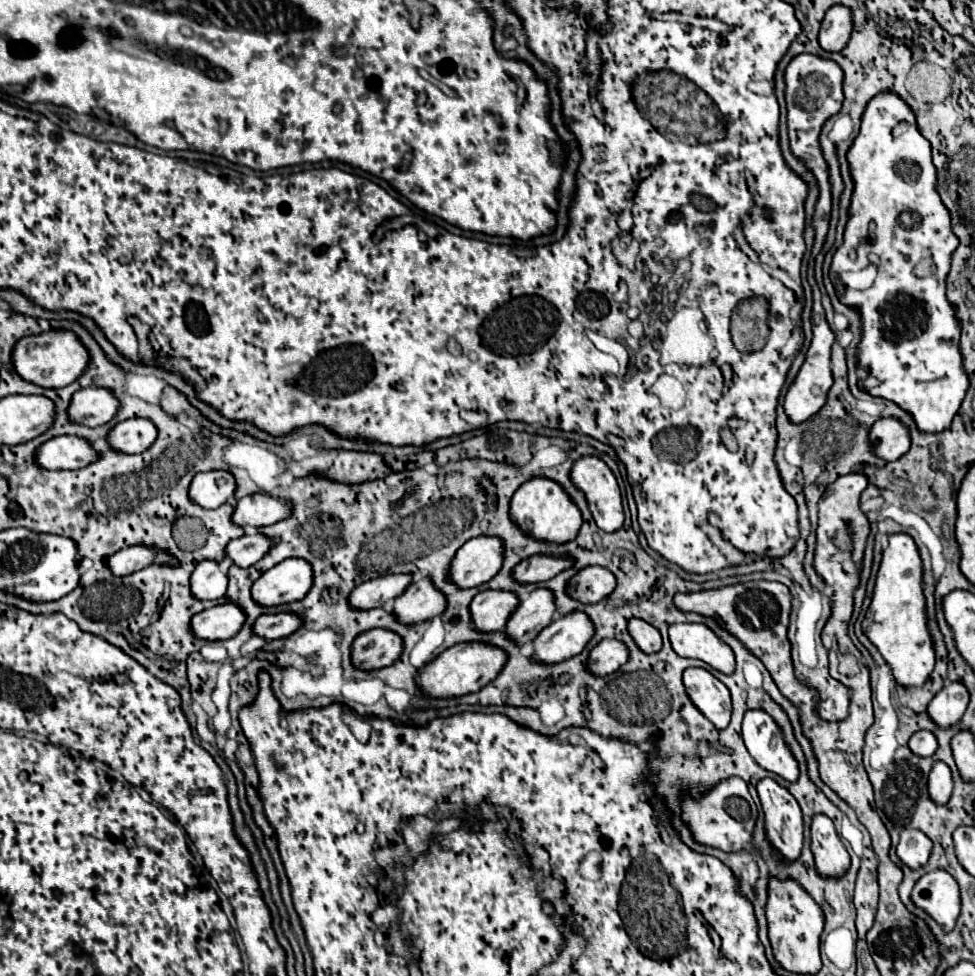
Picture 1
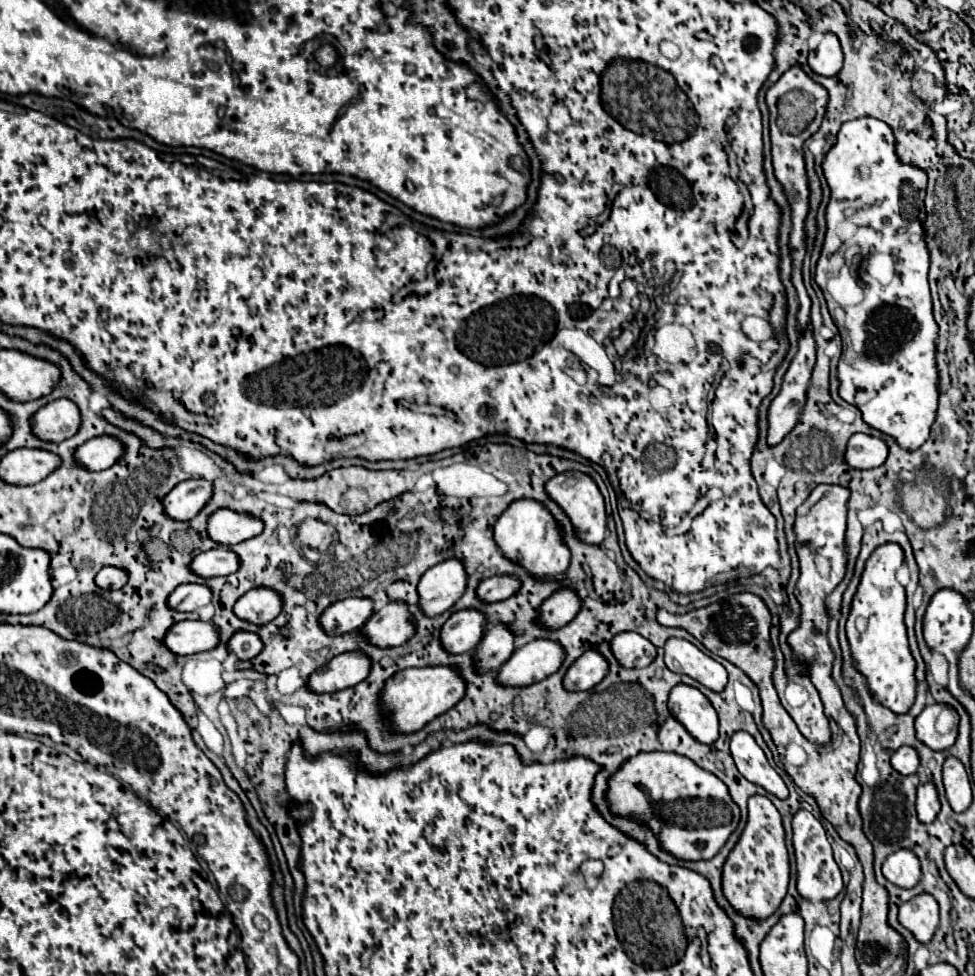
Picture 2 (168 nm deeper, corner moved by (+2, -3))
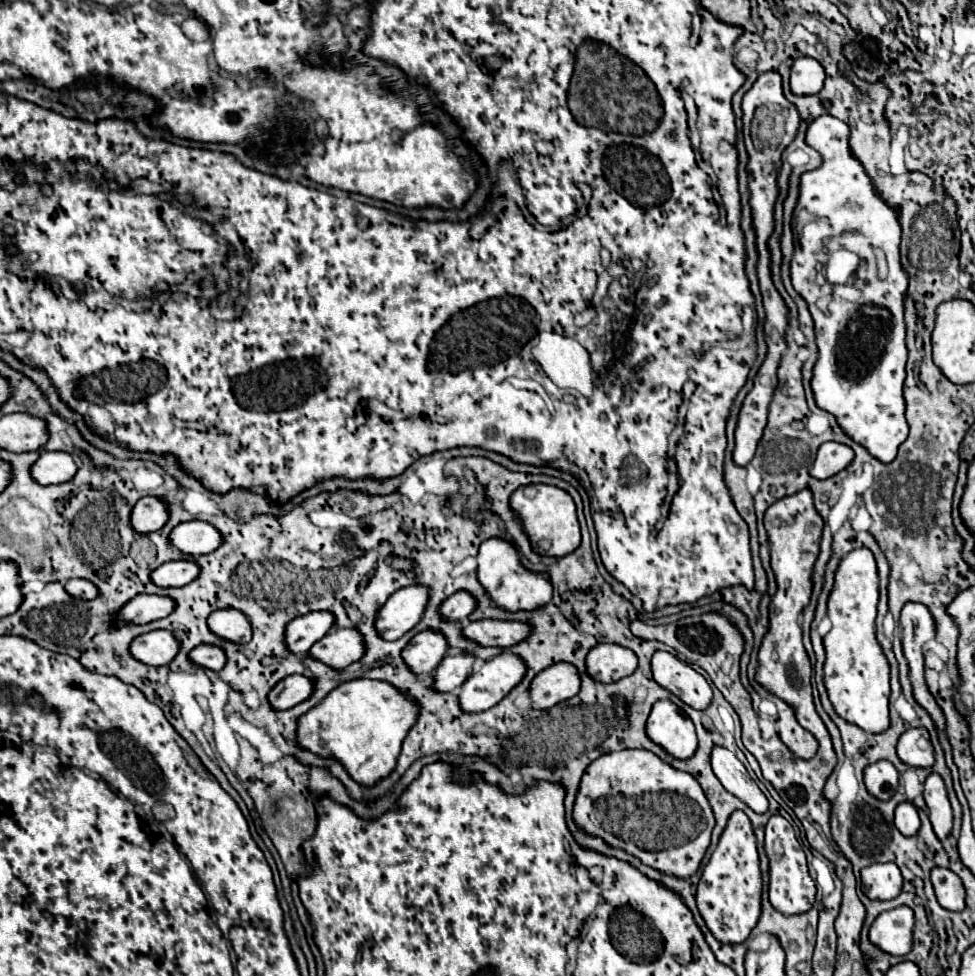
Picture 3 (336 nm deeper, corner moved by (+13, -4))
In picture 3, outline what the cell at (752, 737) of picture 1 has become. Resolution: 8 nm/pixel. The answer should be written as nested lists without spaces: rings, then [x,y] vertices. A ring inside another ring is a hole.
[[[713,748],[711,752],[711,768],[721,786],[745,802],[753,812],[763,814],[769,808],[767,798],[759,790],[759,786],[749,778],[745,766],[737,760],[737,756],[725,748]]]

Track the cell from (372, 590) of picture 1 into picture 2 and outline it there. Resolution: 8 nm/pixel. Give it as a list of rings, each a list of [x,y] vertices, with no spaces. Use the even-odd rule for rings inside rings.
[[[348,597],[332,603],[320,617],[320,625],[330,635],[342,635],[360,629],[374,611],[370,597]]]

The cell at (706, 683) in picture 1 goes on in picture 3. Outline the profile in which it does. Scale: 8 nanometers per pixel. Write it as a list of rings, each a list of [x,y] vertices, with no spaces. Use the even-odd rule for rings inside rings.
[[[655,702],[647,718],[645,730],[649,734],[649,740],[657,742],[673,758],[687,760],[697,750],[695,726],[689,718],[683,718],[673,702]]]

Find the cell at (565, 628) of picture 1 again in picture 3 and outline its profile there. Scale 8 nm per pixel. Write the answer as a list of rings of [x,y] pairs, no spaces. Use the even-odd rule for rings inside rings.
[[[499,654],[487,660],[477,672],[473,672],[457,694],[461,710],[477,714],[499,704],[525,676],[525,664],[513,654]]]

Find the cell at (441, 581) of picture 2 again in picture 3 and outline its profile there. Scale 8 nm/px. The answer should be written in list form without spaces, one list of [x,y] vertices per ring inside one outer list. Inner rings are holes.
[[[405,586],[389,596],[375,616],[375,630],[385,640],[397,640],[409,632],[423,616],[429,590],[425,586]]]

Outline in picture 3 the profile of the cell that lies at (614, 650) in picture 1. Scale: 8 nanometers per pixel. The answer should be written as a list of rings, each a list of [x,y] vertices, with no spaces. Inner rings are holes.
[[[559,662],[537,674],[529,686],[529,700],[535,710],[547,710],[579,692],[579,676],[575,666]]]

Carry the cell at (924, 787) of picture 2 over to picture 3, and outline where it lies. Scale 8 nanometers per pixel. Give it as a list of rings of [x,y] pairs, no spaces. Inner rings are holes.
[[[903,802],[895,810],[895,826],[903,836],[915,836],[919,830],[919,814],[917,808],[909,802]]]

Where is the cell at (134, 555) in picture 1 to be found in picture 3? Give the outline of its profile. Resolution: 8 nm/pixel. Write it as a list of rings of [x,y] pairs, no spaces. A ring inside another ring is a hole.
[[[83,578],[67,580],[65,582],[65,592],[73,594],[75,598],[81,598],[81,600],[93,600],[97,596],[97,588],[89,580],[83,580]]]

